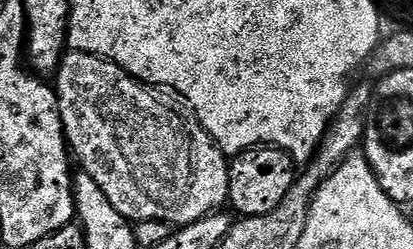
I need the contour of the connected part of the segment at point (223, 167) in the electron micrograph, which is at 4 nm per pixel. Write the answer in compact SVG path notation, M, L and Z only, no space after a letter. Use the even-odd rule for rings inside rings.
M68 51L54 74L54 88L71 156L80 160L79 168L94 179L118 215L130 223L152 220L163 221L168 227L192 225L228 201L230 161L224 150L199 121L184 118L178 110L171 109L159 92L131 77L122 67L104 57Z

